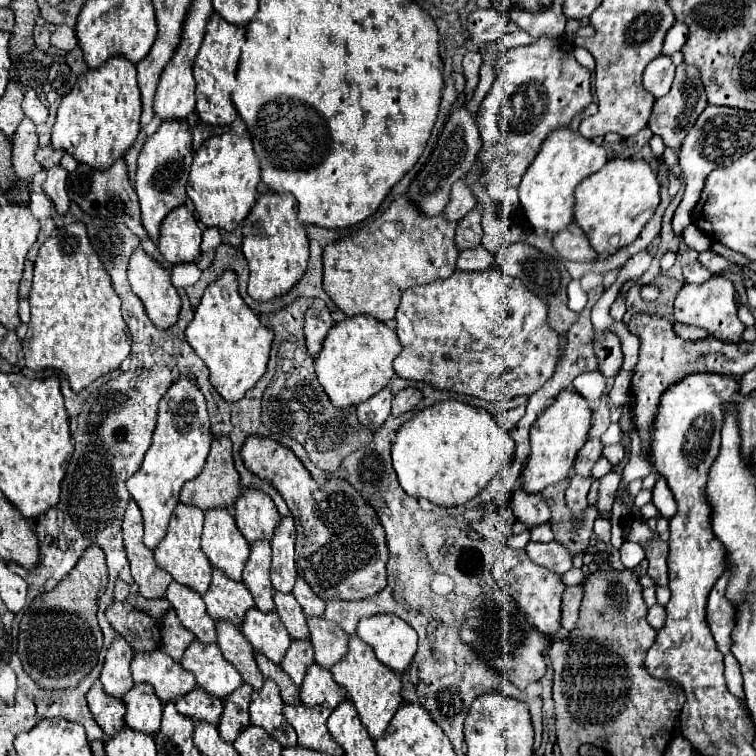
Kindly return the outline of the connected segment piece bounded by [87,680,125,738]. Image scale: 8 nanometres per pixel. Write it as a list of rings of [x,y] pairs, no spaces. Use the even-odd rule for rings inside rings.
[[[97,680],[93,688],[87,692],[87,704],[95,720],[99,722],[101,730],[105,732],[107,738],[115,736],[123,726],[123,716],[125,716],[125,704],[119,698],[113,698],[105,694],[101,682]]]

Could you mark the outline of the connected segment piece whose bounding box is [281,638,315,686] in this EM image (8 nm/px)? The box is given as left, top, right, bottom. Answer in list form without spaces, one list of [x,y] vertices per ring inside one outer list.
[[[293,640],[289,652],[285,654],[283,662],[281,662],[281,668],[291,676],[291,680],[301,686],[303,682],[303,676],[307,672],[307,668],[313,664],[313,646],[311,646],[311,640]]]

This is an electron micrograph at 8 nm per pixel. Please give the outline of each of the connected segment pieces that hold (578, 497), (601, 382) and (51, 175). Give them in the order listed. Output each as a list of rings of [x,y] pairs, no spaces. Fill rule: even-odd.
[[[579,474],[571,476],[571,482],[567,486],[567,506],[573,512],[575,522],[579,522],[583,518],[583,510],[589,506],[587,504],[587,494],[591,488],[591,478],[581,478]]]
[[[585,372],[573,382],[575,390],[589,402],[597,402],[605,390],[605,376],[601,372]]]
[[[53,166],[51,170],[47,170],[47,180],[43,184],[43,190],[53,200],[59,216],[67,214],[67,210],[69,210],[69,196],[67,196],[65,184],[67,184],[67,170],[65,168]]]

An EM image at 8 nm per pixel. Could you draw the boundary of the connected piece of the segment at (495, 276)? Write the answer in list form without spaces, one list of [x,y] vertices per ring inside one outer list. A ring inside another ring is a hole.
[[[501,270],[453,272],[445,280],[427,286],[415,286],[401,294],[397,308],[397,336],[403,346],[395,358],[395,372],[405,380],[427,382],[437,390],[451,390],[483,398],[489,402],[507,402],[515,396],[529,396],[539,390],[555,372],[559,336],[549,326],[545,302],[529,292],[521,280],[501,274]]]

